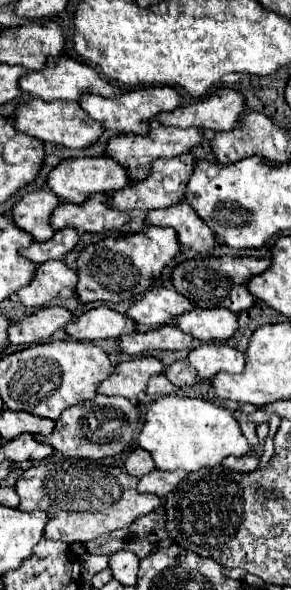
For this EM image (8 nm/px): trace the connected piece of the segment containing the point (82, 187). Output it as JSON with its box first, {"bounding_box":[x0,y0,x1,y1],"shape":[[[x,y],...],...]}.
{"bounding_box":[48,156,134,204],"shape":[[[100,156],[100,158],[72,158],[72,160],[64,160],[60,162],[48,176],[48,186],[50,190],[60,196],[64,202],[72,202],[72,204],[80,204],[84,200],[88,200],[92,194],[104,192],[104,194],[112,194],[116,190],[122,190],[126,186],[132,186],[134,180],[130,176],[130,172],[120,166],[116,160],[112,160],[110,156]]]}

